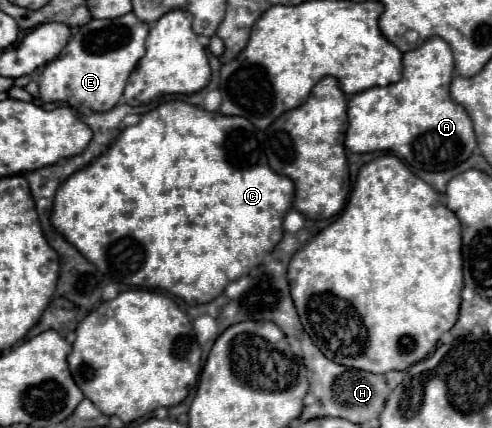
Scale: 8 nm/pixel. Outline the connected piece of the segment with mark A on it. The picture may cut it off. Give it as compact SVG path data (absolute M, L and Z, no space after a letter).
M430 37L420 47L406 51L402 65L404 71L398 83L372 87L350 97L344 145L352 153L392 151L414 169L454 169L476 149L476 135L466 109L450 97L454 77L450 45L440 37Z

